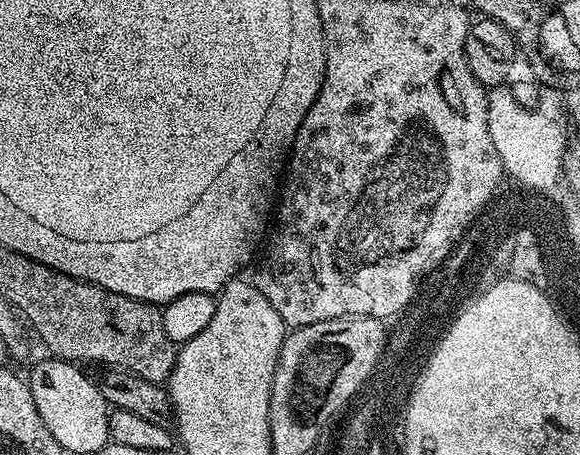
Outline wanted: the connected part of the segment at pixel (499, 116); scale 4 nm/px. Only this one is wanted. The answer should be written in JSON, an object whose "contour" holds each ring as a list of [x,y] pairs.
{"contour":[[[509,85],[493,87],[487,93],[486,99],[488,100],[488,132],[492,132],[492,144],[496,144],[496,152],[500,157],[505,158],[510,170],[532,186],[549,186],[550,183],[555,183],[558,175],[558,154],[563,154],[563,133],[559,133],[553,117],[550,114],[524,108],[524,104],[520,104],[520,100],[512,96]]]}

